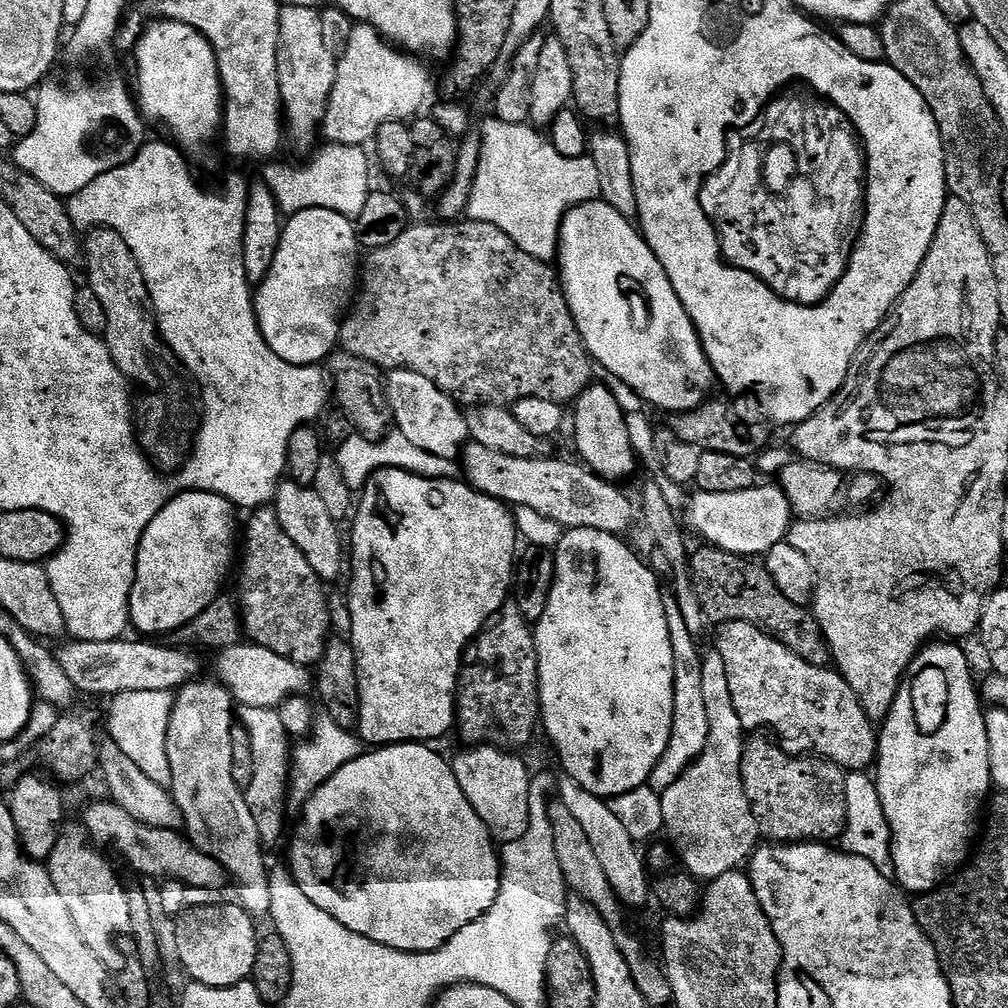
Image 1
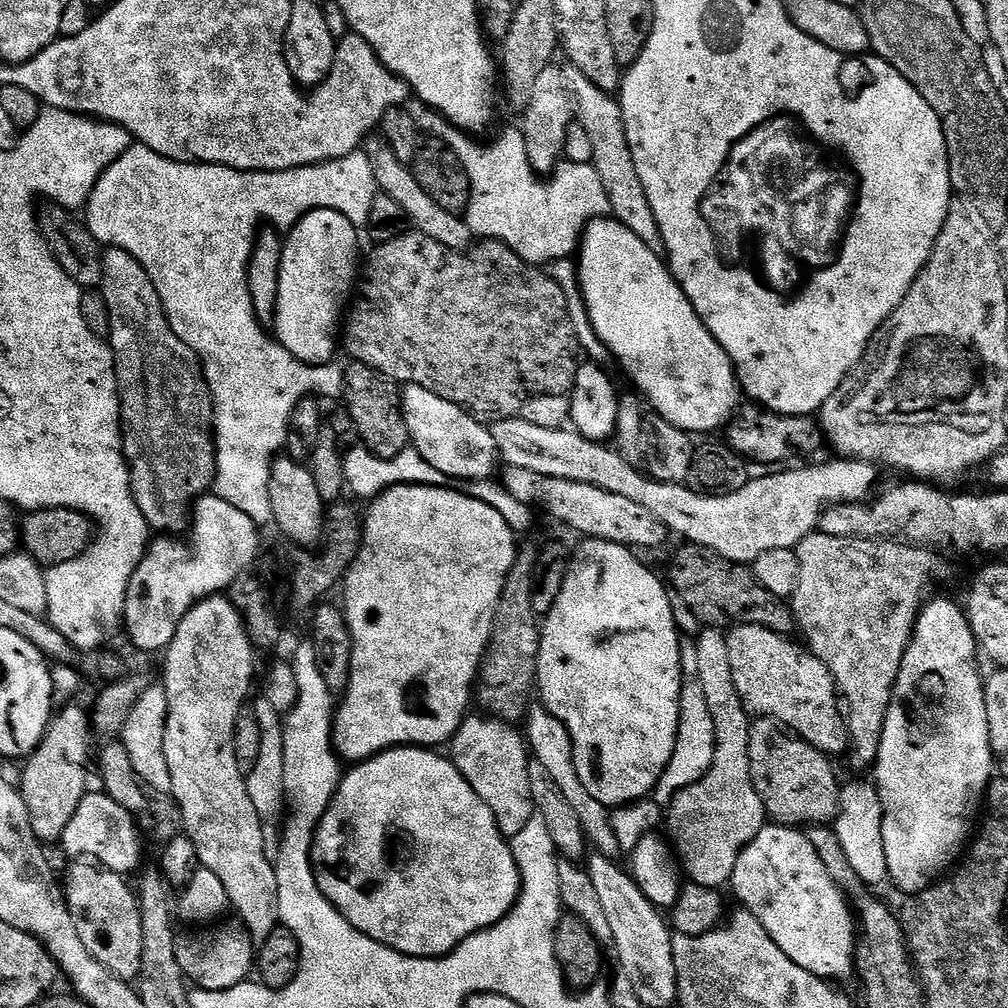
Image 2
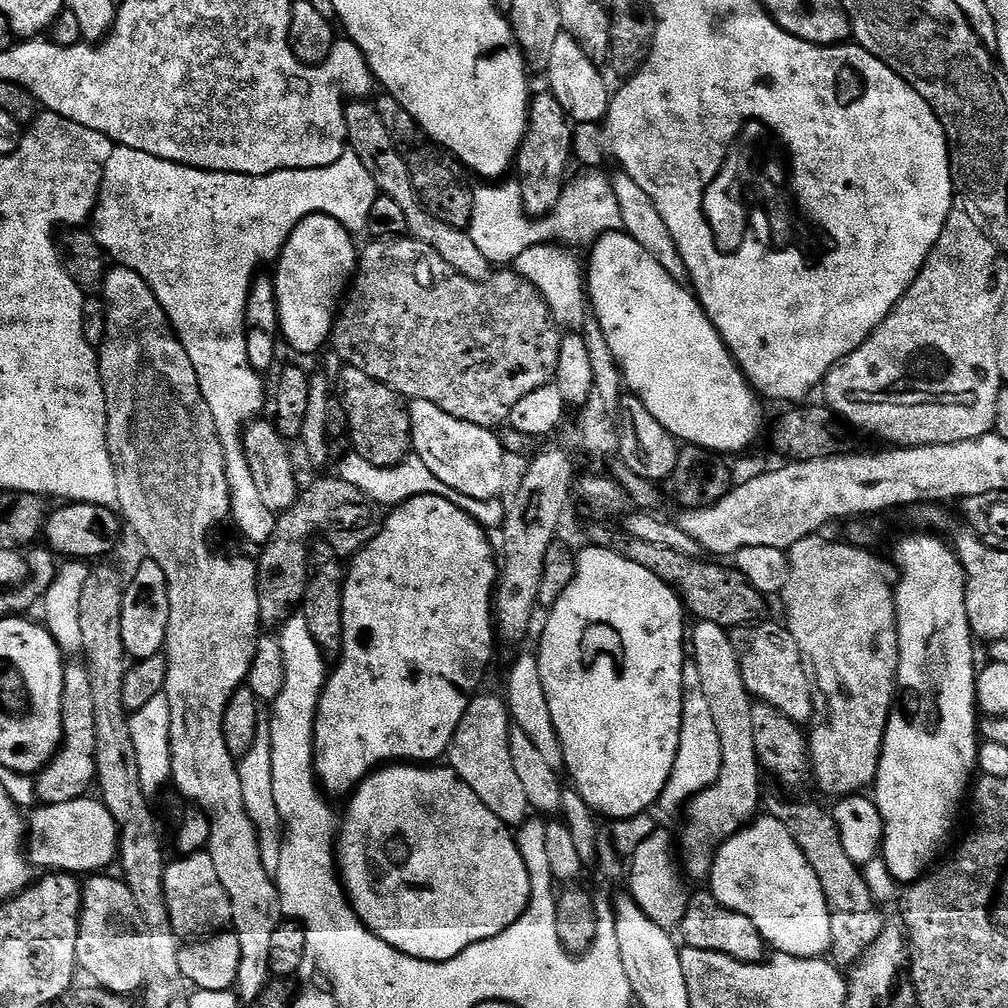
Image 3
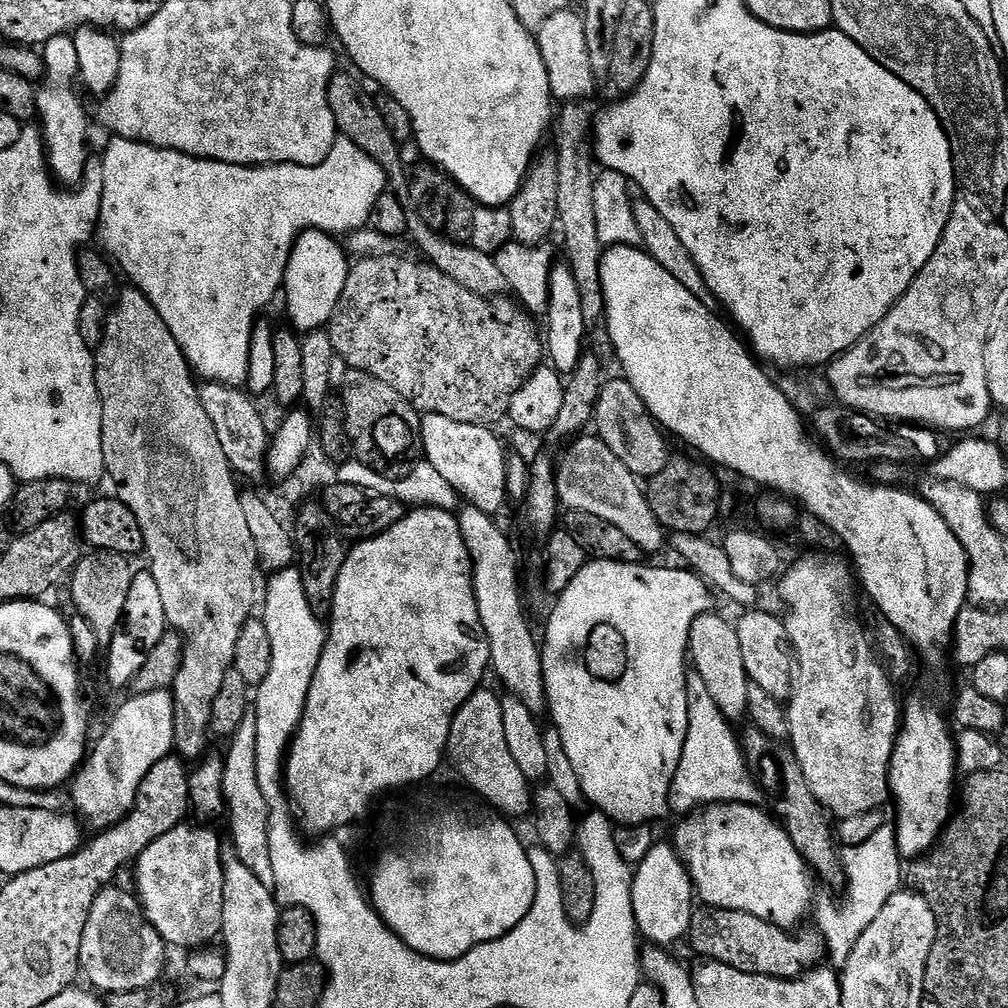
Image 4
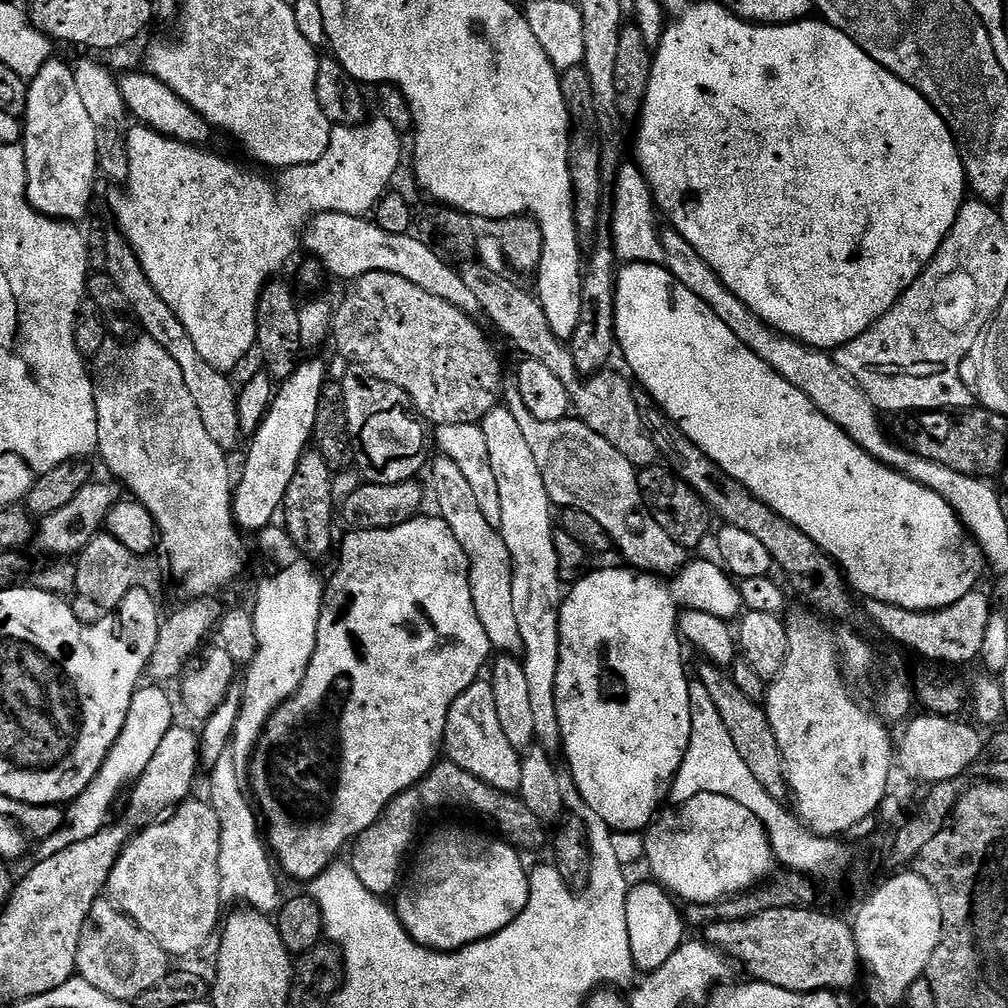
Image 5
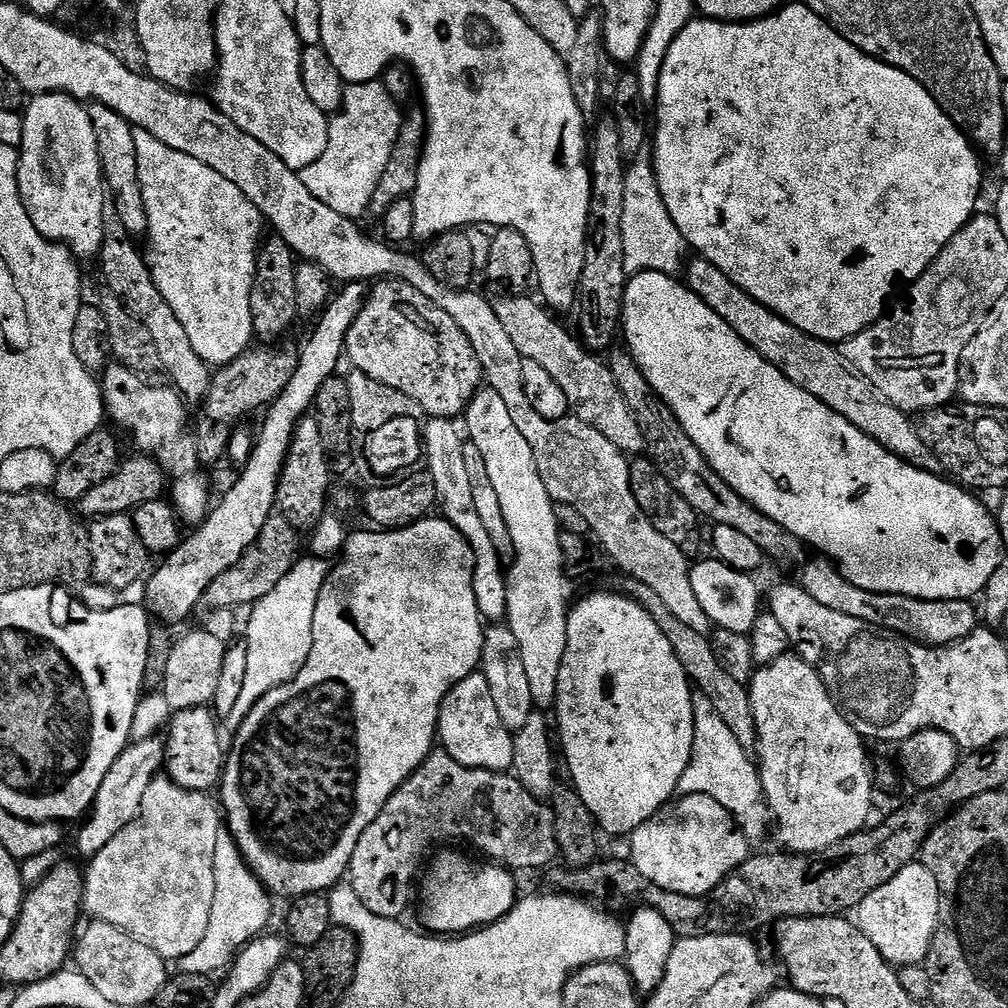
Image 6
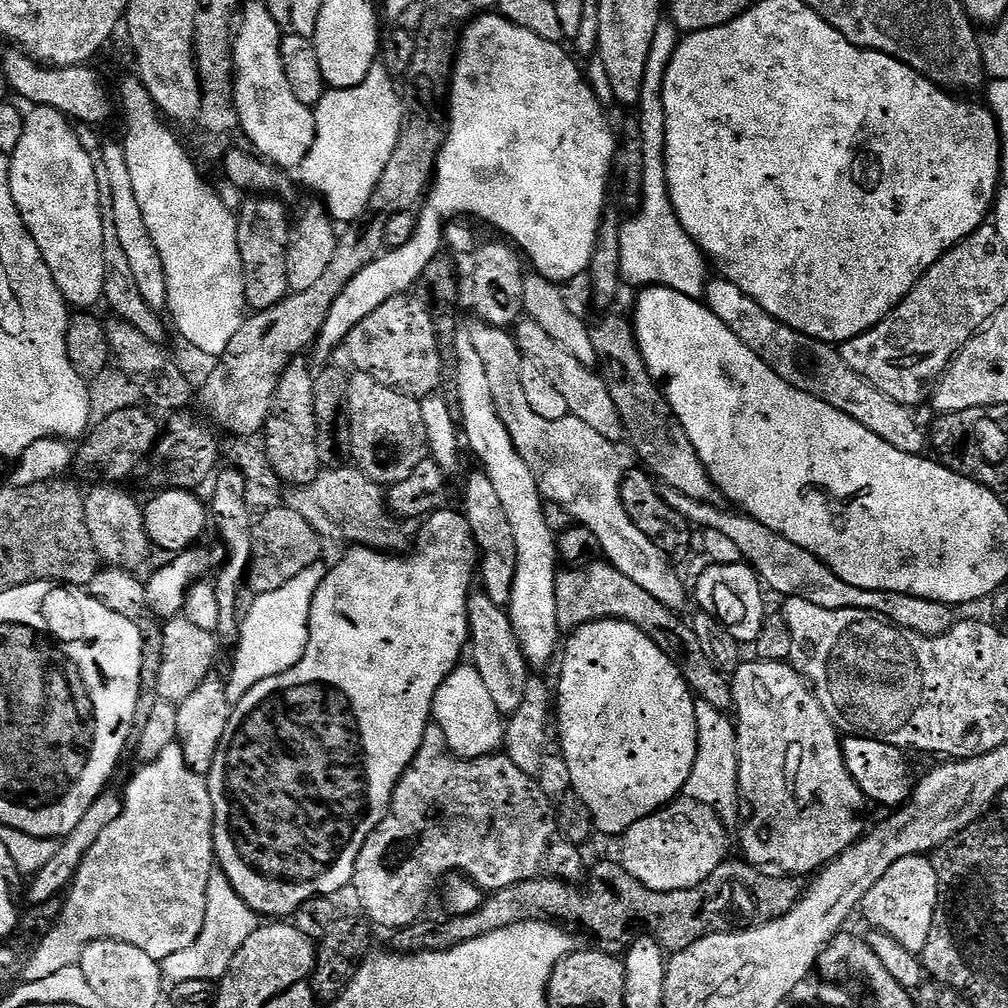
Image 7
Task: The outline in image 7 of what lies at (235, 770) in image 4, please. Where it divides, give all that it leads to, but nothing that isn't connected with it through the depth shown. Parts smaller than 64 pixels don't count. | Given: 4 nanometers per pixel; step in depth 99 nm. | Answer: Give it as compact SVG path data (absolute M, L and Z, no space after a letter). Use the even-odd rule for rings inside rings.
M214 870L210 874L210 882L206 886L206 922L202 934L186 950L178 950L178 954L170 954L162 962L162 975L165 981L173 985L195 980L211 980L219 982L226 974L230 962L234 962L234 954L242 950L242 942L254 934L254 930L262 923L254 909L246 904L230 886L226 874Z

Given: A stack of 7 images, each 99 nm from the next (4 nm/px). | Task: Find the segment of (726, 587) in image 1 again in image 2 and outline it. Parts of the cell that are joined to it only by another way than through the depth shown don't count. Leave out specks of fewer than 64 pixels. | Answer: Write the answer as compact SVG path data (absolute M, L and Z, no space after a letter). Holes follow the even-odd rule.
M684 542L679 546L681 548L673 554L672 561L668 564L666 580L678 600L680 595L681 602L701 620L701 625L724 630L729 626L749 624L781 634L793 631L791 607L781 597L770 594L770 590L763 588L749 565L722 558L714 550L697 544Z

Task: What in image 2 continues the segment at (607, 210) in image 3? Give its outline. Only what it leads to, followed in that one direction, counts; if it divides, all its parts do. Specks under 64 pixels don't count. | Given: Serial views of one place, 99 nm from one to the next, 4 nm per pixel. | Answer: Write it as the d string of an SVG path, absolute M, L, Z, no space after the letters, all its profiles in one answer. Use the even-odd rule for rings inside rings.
M416 106L411 109L411 113L421 133L431 134L449 144L468 172L472 193L468 199L466 219L473 237L500 240L527 264L548 266L553 261L569 259L579 249L585 226L592 220L599 220L609 215L610 198L606 198L602 178L598 178L598 170L594 170L591 164L561 162L557 164L555 172L544 179L532 171L530 162L526 158L524 135L519 127L512 126L506 129L493 144L480 145L476 141L479 139L473 138L469 133L457 128L455 124L448 123L433 108Z

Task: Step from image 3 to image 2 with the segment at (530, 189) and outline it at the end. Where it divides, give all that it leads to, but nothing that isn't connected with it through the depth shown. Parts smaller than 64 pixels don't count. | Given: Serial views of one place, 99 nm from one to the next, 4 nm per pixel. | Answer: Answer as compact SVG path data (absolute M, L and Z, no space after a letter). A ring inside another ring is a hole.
M558 66L543 68L534 78L534 86L530 90L528 105L522 109L524 121L518 124L526 142L526 158L532 171L544 178L555 172L557 164L561 163L566 146L566 130L574 123L572 119L572 103L566 90L564 68Z

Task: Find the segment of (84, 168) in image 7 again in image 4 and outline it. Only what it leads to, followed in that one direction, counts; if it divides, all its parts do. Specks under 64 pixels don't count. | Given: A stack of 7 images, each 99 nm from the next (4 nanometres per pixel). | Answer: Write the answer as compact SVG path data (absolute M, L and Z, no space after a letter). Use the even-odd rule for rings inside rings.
M72 36L50 38L50 42L42 46L42 59L44 74L36 94L36 111L44 137L48 167L61 185L76 186L84 178L84 168L88 165L90 153L88 153L88 112L84 109L79 94L76 93L80 67L78 50L74 46Z

